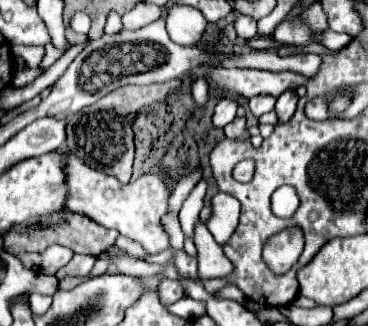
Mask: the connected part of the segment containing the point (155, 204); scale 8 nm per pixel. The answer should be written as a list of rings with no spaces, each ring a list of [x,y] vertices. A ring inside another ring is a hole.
[[[60,148],[58,152],[60,152],[64,174],[66,174],[68,194],[66,194],[64,206],[68,210],[84,212],[104,228],[116,228],[120,234],[126,234],[130,240],[140,242],[140,246],[150,254],[156,254],[168,248],[168,234],[160,226],[160,216],[168,208],[170,190],[162,174],[144,174],[136,182],[120,186],[120,182],[114,176],[88,168],[76,156],[70,156],[64,148]]]

